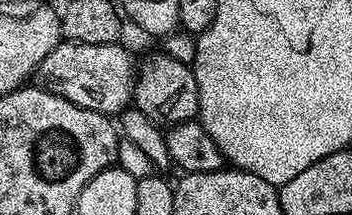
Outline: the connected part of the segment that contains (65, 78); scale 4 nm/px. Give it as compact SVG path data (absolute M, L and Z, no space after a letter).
M63 41L40 61L36 72L37 82L45 91L72 101L84 109L92 109L101 115L121 116L131 106L134 97L136 59L122 48L121 42L108 45L84 45Z

